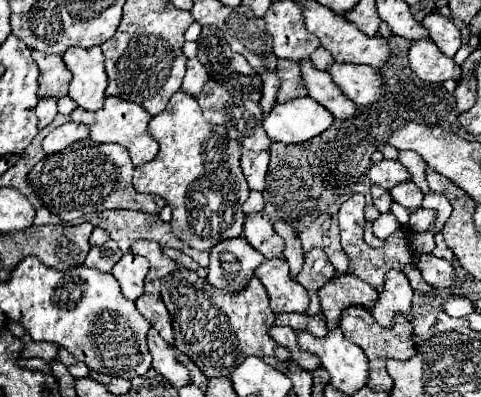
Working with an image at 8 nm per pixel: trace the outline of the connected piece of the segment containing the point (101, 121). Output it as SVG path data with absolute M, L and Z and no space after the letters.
M108 96L104 100L104 108L96 110L96 112L76 108L70 114L72 122L82 122L82 124L86 124L90 128L90 140L92 142L114 142L114 144L122 144L124 148L128 148L130 158L132 158L132 162L136 166L148 162L158 152L158 142L154 142L154 138L146 132L146 126L150 122L150 118L152 116L146 114L146 110L140 108L138 104L122 100L122 98L114 98L114 96Z

